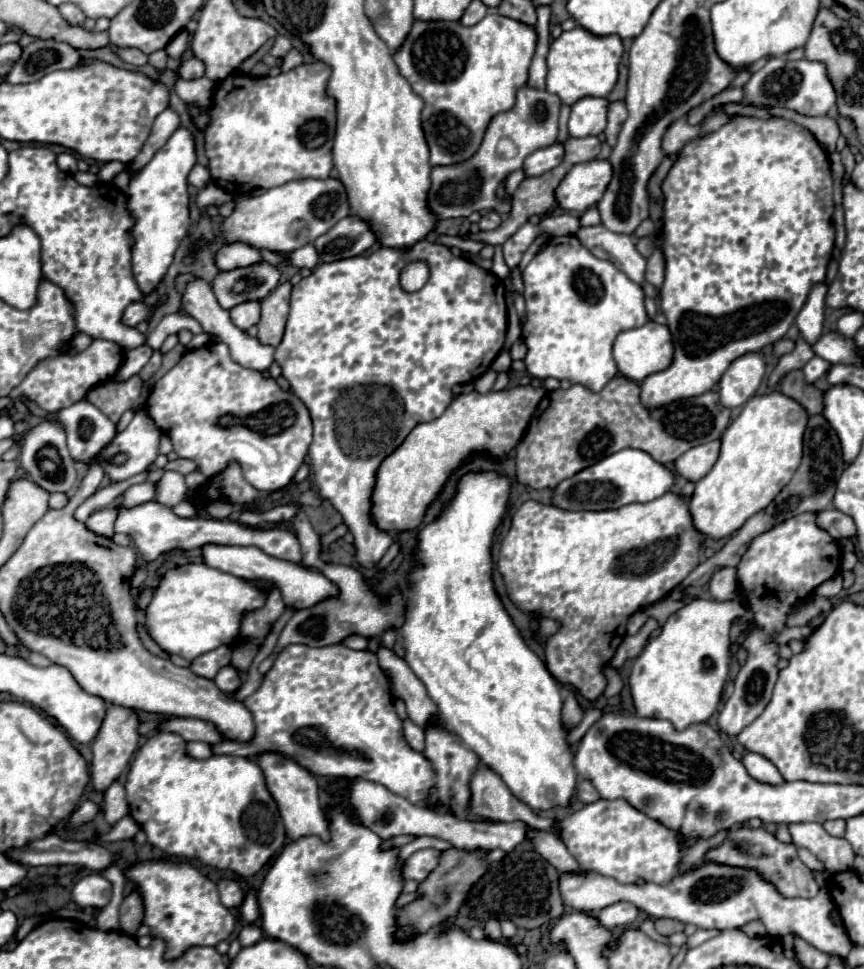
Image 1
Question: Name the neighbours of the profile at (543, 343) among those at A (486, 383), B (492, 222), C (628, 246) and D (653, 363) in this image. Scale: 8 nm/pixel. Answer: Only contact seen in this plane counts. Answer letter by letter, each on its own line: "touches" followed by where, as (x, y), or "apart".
A: apart
B: apart
C: touches (606, 260)
D: touches (615, 339)

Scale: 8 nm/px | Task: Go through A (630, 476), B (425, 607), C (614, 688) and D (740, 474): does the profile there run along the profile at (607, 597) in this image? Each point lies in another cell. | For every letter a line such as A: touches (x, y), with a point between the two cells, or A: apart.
A: touches (608, 509)
B: touches (551, 673)
C: touches (605, 687)
D: touches (693, 521)

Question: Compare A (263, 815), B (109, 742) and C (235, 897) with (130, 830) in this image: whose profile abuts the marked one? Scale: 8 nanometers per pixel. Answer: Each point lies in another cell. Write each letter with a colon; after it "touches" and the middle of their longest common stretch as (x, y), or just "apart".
A: touches (135, 820)
B: apart
C: apart

